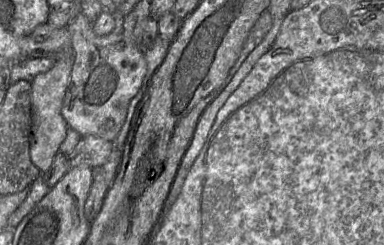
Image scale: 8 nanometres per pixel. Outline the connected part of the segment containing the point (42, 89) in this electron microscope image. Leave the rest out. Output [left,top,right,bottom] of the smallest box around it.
[30,56,73,173]

